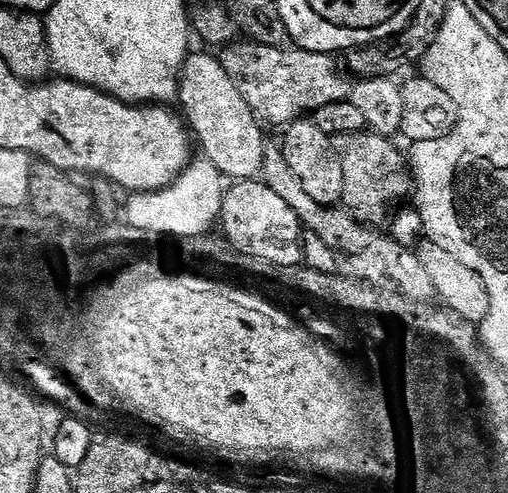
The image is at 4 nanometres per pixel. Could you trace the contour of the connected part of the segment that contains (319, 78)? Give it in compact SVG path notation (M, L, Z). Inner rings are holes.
M236 40L218 51L219 62L229 72L233 84L245 96L245 104L255 117L268 127L286 128L299 121L308 112L325 108L325 104L345 102L350 99L352 79L345 73L338 57L318 54L298 48L263 46L260 42Z

